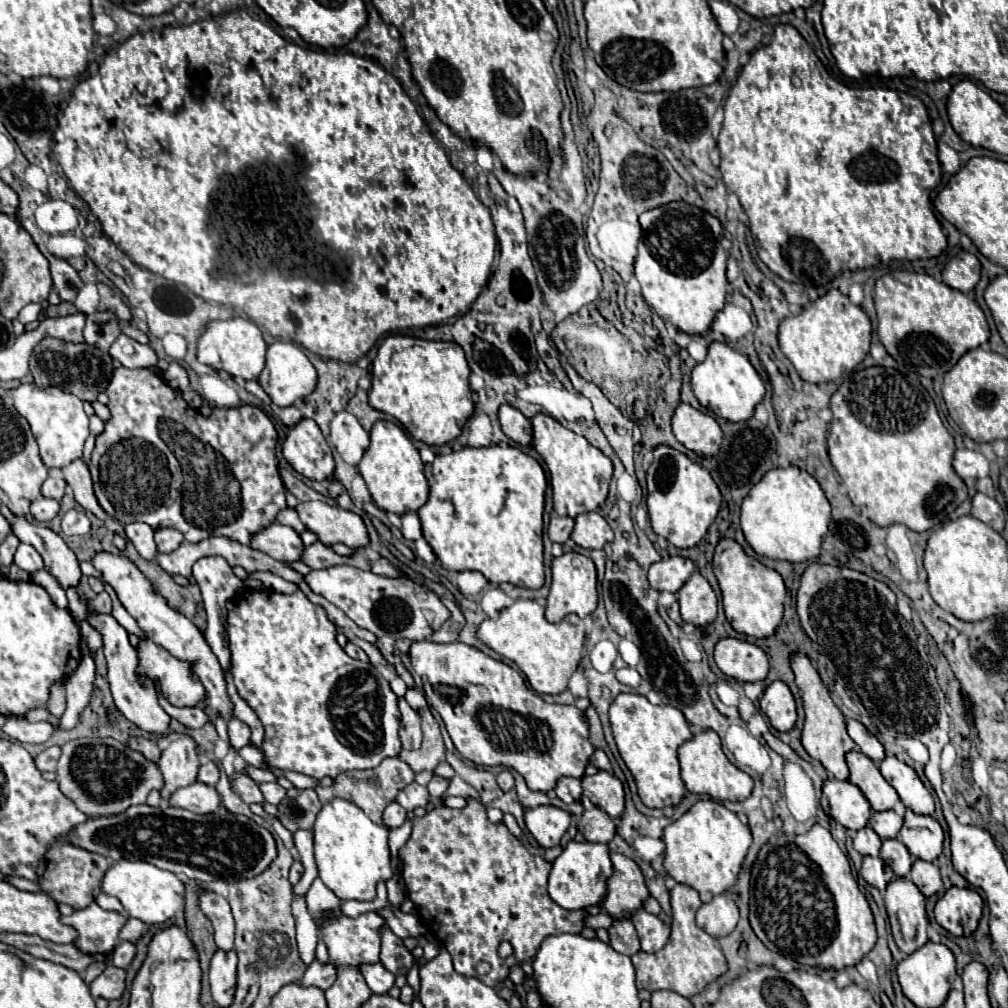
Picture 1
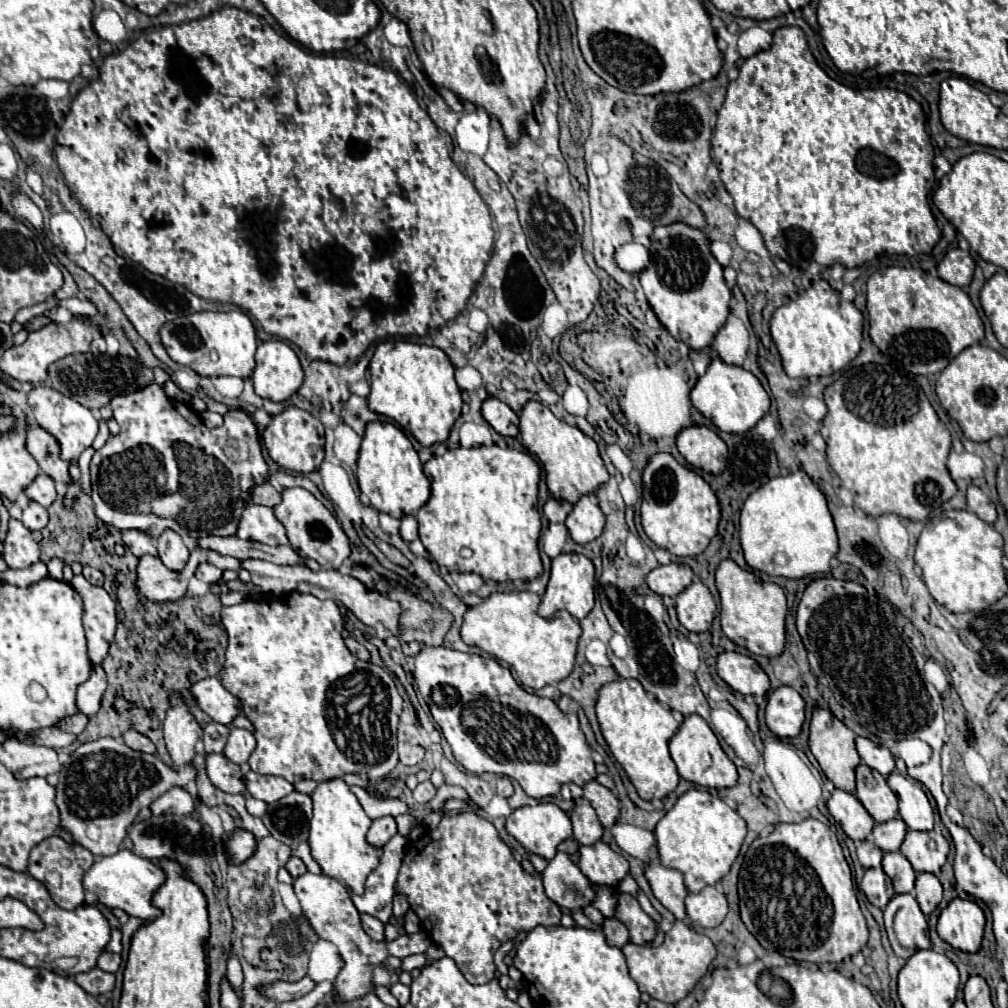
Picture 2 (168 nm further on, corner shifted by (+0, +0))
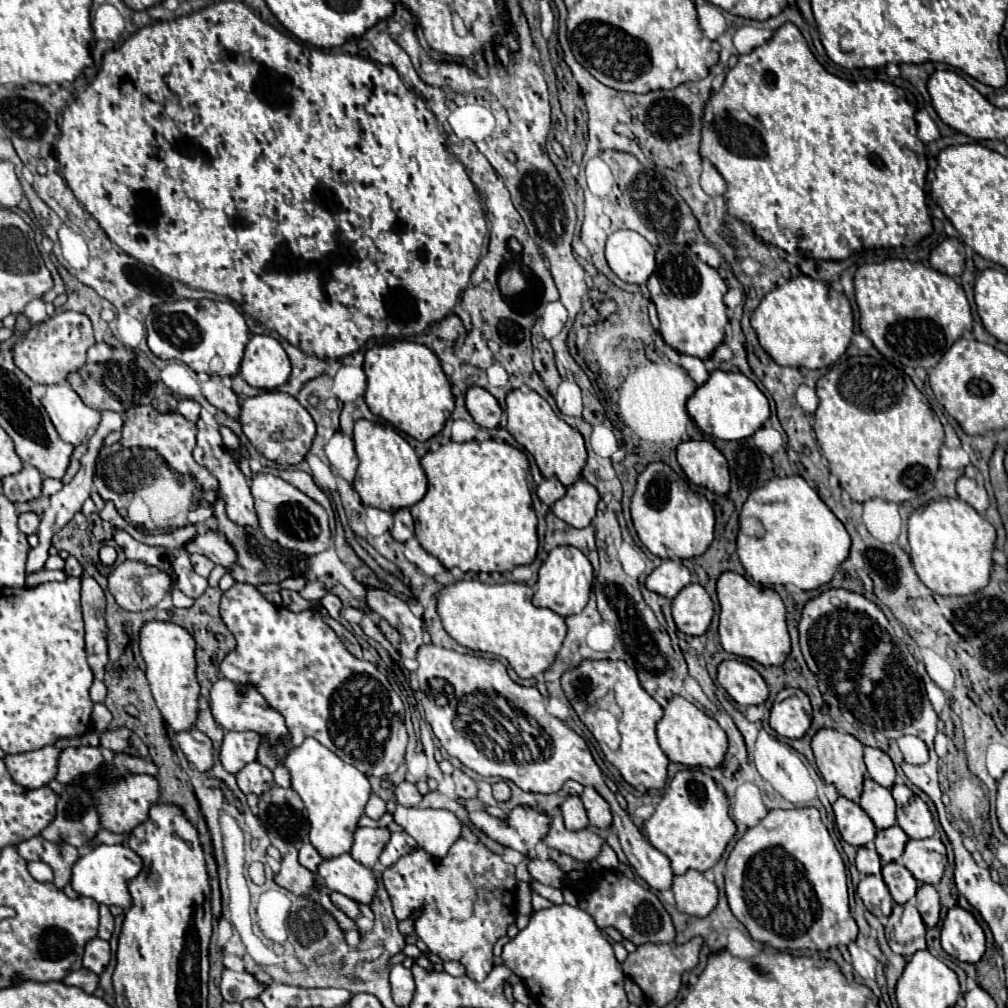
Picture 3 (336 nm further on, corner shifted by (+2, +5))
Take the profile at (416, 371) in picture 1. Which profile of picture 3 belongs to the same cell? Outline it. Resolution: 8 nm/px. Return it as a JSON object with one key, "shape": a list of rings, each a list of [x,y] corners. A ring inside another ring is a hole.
{"shape":[[[412,341],[376,345],[366,351],[364,373],[368,383],[364,399],[370,411],[418,441],[428,441],[440,433],[450,413],[454,411],[450,381],[444,375],[438,357],[426,345]]]}

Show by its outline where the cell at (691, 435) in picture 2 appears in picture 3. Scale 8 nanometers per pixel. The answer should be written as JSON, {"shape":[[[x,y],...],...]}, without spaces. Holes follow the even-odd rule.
{"shape":[[[686,441],[678,445],[678,463],[690,483],[706,487],[716,495],[728,495],[728,465],[724,455],[708,441]]]}

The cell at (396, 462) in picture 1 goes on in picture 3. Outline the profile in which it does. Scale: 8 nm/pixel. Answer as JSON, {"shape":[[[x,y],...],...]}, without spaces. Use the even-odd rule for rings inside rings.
{"shape":[[[368,419],[356,421],[352,439],[360,461],[352,485],[364,505],[394,513],[396,509],[412,507],[424,497],[428,481],[420,467],[420,459],[394,427],[390,427],[388,423],[374,423]]]}

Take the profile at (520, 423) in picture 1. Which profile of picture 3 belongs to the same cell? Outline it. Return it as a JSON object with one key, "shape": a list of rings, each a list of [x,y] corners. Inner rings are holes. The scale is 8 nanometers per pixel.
{"shape":[[[470,387],[466,391],[466,409],[472,415],[472,419],[486,429],[494,429],[500,423],[502,409],[498,401],[482,387]]]}

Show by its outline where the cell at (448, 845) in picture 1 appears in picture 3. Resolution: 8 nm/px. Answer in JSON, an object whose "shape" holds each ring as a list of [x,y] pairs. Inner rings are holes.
{"shape":[[[462,827],[460,841],[452,845],[444,861],[432,861],[428,853],[418,849],[384,869],[384,885],[398,921],[410,919],[410,913],[420,909],[422,915],[414,921],[418,939],[442,961],[460,961],[466,967],[466,975],[474,981],[484,981],[492,971],[492,945],[498,937],[506,935],[508,923],[514,923],[514,917],[506,909],[514,899],[514,867],[506,865],[498,873],[496,865],[506,863],[502,863],[500,855],[490,853],[470,827]],[[492,879],[498,885],[492,885]]]}

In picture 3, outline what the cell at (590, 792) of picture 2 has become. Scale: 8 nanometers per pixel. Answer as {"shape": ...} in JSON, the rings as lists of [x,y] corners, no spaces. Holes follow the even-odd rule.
{"shape":[[[584,787],[584,793],[580,795],[584,809],[588,813],[588,821],[592,827],[598,829],[608,829],[612,825],[612,815],[608,809],[608,803],[596,793],[596,789],[592,787]]]}

